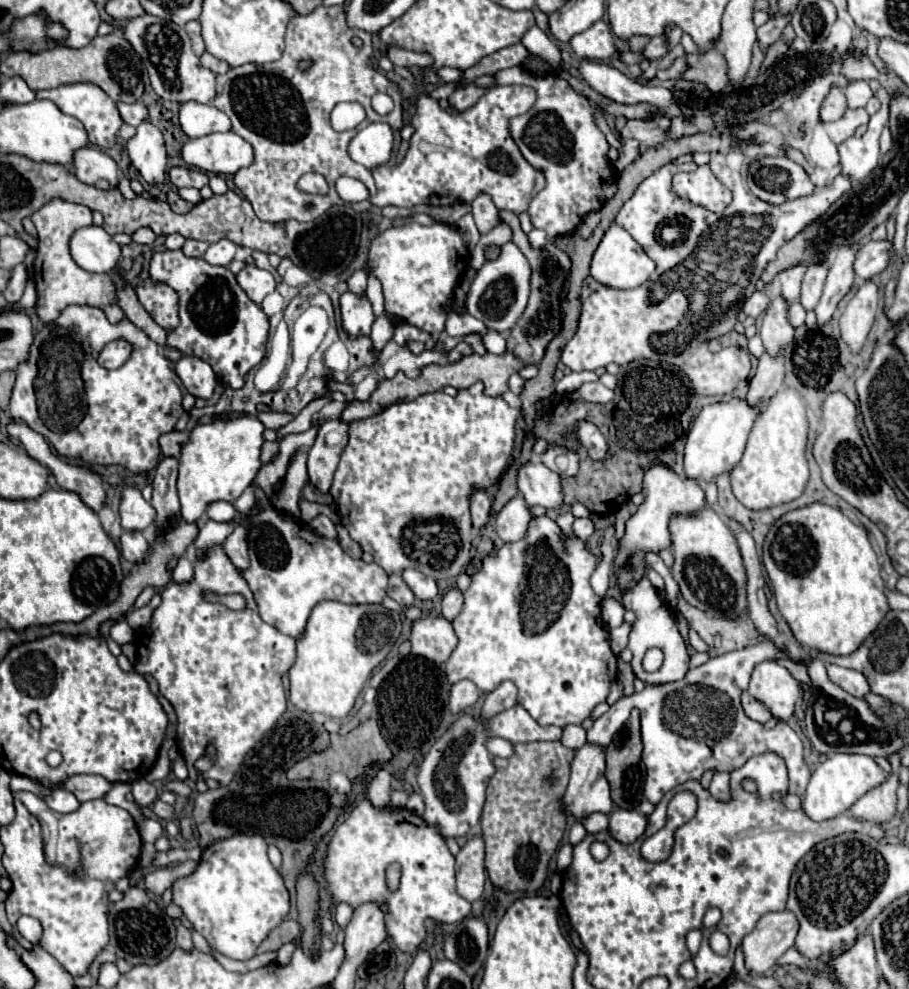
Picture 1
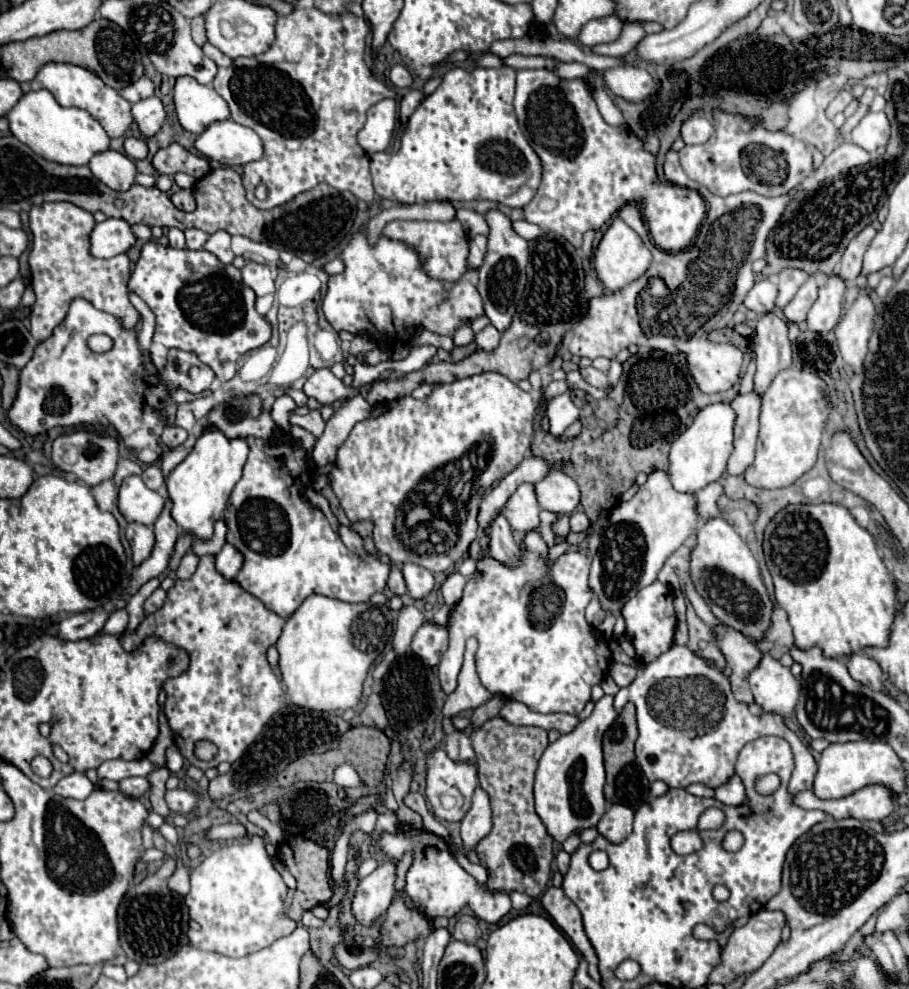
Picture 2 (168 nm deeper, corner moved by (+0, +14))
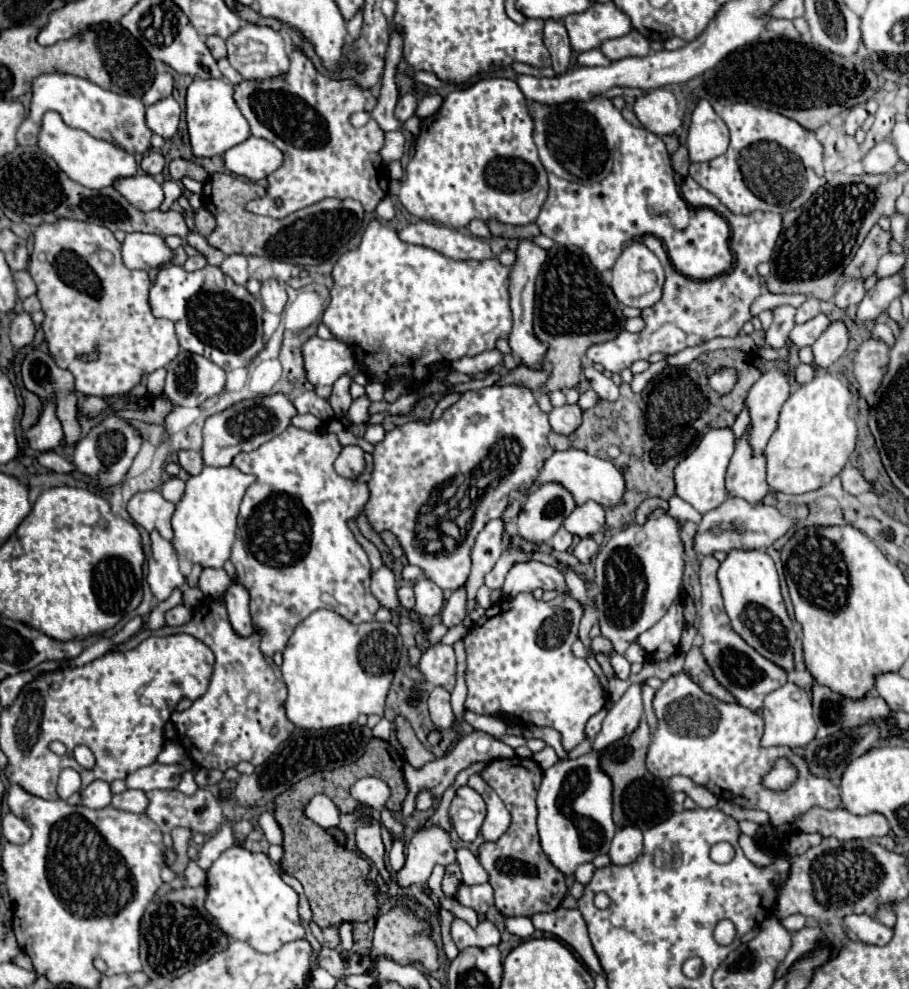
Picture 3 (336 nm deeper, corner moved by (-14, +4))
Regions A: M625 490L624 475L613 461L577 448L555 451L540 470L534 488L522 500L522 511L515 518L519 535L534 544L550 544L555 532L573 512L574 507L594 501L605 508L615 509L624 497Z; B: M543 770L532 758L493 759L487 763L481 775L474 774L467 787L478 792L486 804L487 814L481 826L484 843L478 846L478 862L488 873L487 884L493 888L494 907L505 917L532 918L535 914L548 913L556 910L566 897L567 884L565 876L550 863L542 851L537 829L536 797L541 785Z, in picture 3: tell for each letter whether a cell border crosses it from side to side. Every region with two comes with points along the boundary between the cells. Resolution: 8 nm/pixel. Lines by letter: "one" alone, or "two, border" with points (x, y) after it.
A: two, border (534, 486), (546, 481), (557, 481), (571, 494), (576, 505)
B: two, border (481, 774), (510, 815), (509, 826), (501, 836), (493, 841), (485, 841)

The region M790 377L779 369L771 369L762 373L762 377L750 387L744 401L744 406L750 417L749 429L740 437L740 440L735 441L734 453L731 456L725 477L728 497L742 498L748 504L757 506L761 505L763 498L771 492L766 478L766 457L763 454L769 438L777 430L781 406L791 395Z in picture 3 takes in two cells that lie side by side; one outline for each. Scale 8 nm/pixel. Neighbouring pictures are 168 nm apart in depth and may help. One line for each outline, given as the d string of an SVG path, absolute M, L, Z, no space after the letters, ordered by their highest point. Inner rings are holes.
M771 369L762 373L748 391L744 406L750 417L747 433L753 455L764 454L769 438L777 430L781 406L791 395L790 377L779 369Z
M748 433L735 441L733 456L725 477L728 497L742 498L748 504L757 506L763 503L770 488L766 478L766 457L752 454Z

